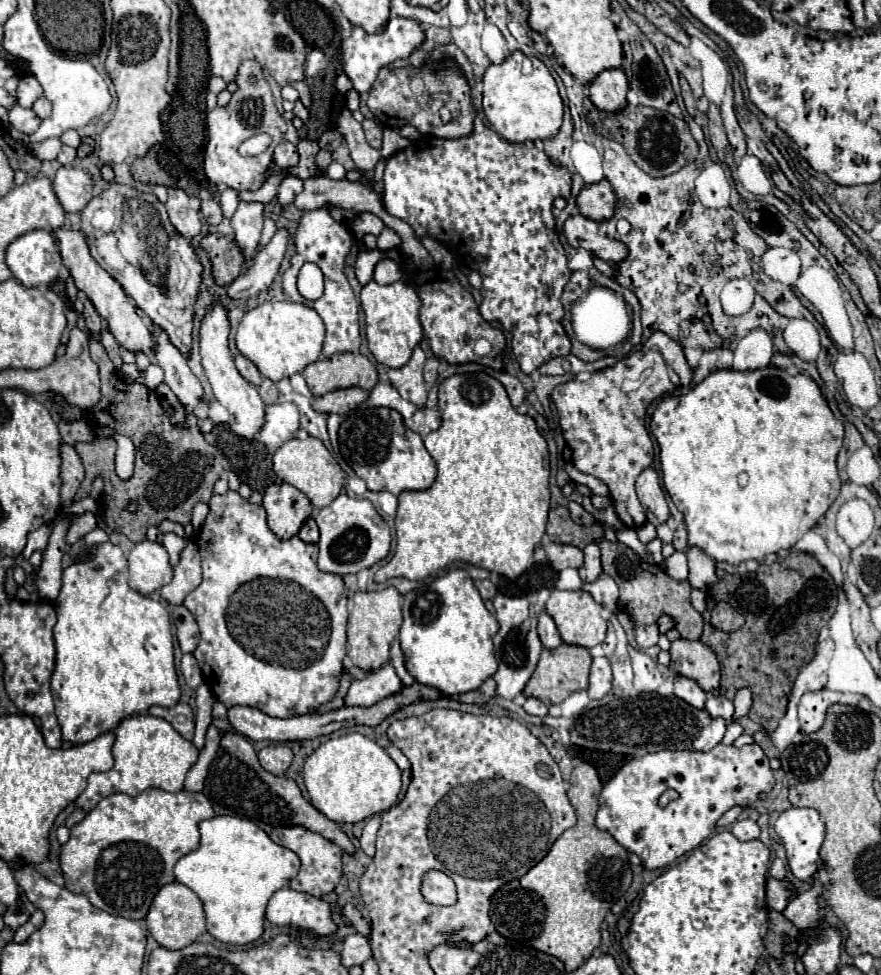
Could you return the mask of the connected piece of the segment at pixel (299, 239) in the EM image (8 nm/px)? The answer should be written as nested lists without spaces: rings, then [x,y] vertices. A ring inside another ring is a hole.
[[[316,209],[316,211],[304,211],[302,219],[300,219],[300,227],[296,231],[296,255],[292,257],[292,265],[290,269],[284,273],[284,293],[296,301],[296,303],[304,303],[308,307],[312,307],[314,311],[318,311],[318,315],[324,319],[326,325],[326,339],[324,339],[324,357],[330,357],[334,353],[342,353],[342,351],[350,351],[356,353],[360,348],[360,325],[359,325],[359,301],[354,295],[354,291],[344,275],[344,261],[346,255],[350,251],[350,227],[342,225],[338,221],[334,221],[326,209]],[[312,261],[320,267],[320,271],[324,273],[324,295],[318,301],[308,301],[304,299],[298,289],[296,289],[296,279],[298,279],[298,271],[300,267]]]

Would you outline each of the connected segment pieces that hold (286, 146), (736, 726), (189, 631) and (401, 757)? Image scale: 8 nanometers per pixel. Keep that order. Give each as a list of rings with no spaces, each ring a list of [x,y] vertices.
[[[282,141],[276,149],[274,149],[274,161],[282,167],[282,169],[290,169],[298,165],[298,149],[296,145]]]
[[[730,721],[730,723],[726,725],[726,735],[724,735],[722,743],[724,743],[724,745],[732,745],[732,741],[734,741],[736,737],[740,737],[742,733],[744,733],[742,725],[740,725],[738,721]]]
[[[178,605],[172,609],[172,621],[176,625],[176,637],[182,653],[192,653],[200,641],[200,631],[192,613],[184,605]]]
[[[390,745],[386,751],[388,751],[388,755],[390,755],[390,757],[396,761],[396,765],[398,765],[402,771],[404,771],[404,769],[410,769],[410,761],[406,759],[406,755],[404,755],[404,753],[402,753],[398,747]]]

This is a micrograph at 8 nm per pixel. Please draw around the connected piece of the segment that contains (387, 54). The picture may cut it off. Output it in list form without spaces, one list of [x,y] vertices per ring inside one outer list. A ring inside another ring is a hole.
[[[392,17],[384,29],[384,33],[370,35],[362,27],[354,27],[352,33],[342,41],[342,59],[344,59],[344,73],[352,79],[354,89],[358,93],[366,93],[372,89],[372,83],[376,81],[376,75],[382,67],[390,65],[396,59],[406,59],[424,43],[424,29],[416,19],[404,19],[404,17]]]

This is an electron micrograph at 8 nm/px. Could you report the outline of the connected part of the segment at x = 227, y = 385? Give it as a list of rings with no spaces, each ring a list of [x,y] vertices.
[[[218,301],[208,305],[208,313],[200,323],[200,357],[204,373],[212,385],[214,397],[228,409],[230,413],[230,429],[246,439],[252,439],[260,425],[264,425],[264,401],[258,395],[258,389],[250,385],[236,369],[232,353],[228,349],[228,335],[230,335],[230,321],[226,307]]]

